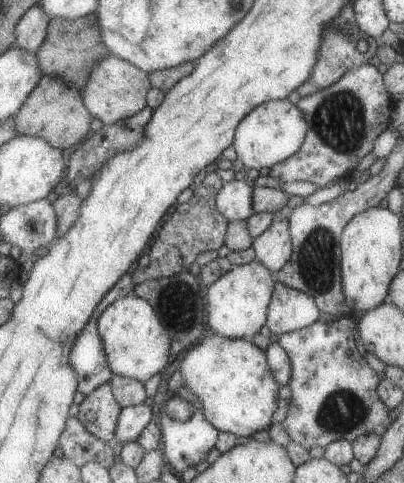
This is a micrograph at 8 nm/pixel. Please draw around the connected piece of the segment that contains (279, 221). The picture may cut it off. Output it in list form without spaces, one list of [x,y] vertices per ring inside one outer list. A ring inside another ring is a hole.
[[[281,211],[274,213],[272,224],[252,243],[255,258],[271,273],[278,272],[293,256],[293,244],[288,217]]]

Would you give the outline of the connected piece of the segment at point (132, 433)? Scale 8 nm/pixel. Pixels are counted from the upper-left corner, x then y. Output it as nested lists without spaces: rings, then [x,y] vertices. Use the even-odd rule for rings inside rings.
[[[146,403],[124,407],[117,422],[116,440],[119,444],[137,441],[152,420],[152,407]]]

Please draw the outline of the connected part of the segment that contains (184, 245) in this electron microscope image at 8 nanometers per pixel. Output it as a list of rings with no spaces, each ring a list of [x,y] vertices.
[[[216,171],[207,174],[202,183],[193,190],[193,196],[188,202],[178,204],[170,219],[160,228],[158,238],[150,246],[149,265],[137,269],[132,274],[135,285],[148,279],[172,276],[176,272],[189,270],[198,254],[206,250],[220,250],[225,244],[225,234],[229,221],[222,216],[216,206],[216,196],[224,186],[223,180]]]

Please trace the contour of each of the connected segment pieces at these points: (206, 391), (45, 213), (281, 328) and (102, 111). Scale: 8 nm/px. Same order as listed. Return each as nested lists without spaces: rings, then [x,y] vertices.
[[[209,331],[196,346],[186,352],[186,356],[180,362],[179,371],[183,376],[183,386],[198,396],[206,420],[219,431],[232,432],[237,437],[252,436],[262,430],[268,431],[272,426],[273,414],[278,408],[278,392],[281,385],[276,382],[268,366],[265,351],[252,341],[221,337]]]
[[[40,199],[39,201],[7,209],[2,217],[1,239],[10,242],[12,245],[18,246],[22,250],[22,255],[18,259],[21,269],[32,272],[38,260],[41,259],[34,252],[42,246],[50,246],[60,237],[60,221],[55,203],[48,199]]]
[[[281,282],[274,283],[267,314],[267,326],[274,339],[310,326],[318,321],[318,316],[320,311],[315,299]]]
[[[107,56],[89,75],[89,82],[82,89],[86,108],[106,125],[129,119],[147,105],[147,94],[151,87],[150,74],[121,57]]]

